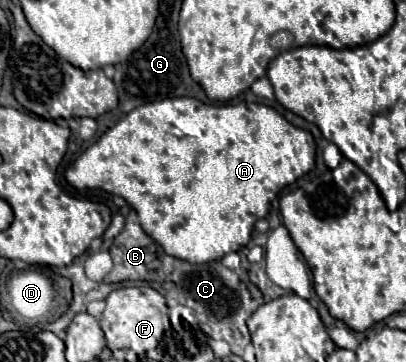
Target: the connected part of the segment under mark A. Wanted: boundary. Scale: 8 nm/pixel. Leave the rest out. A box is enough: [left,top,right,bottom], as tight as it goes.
[65,98,315,264]

